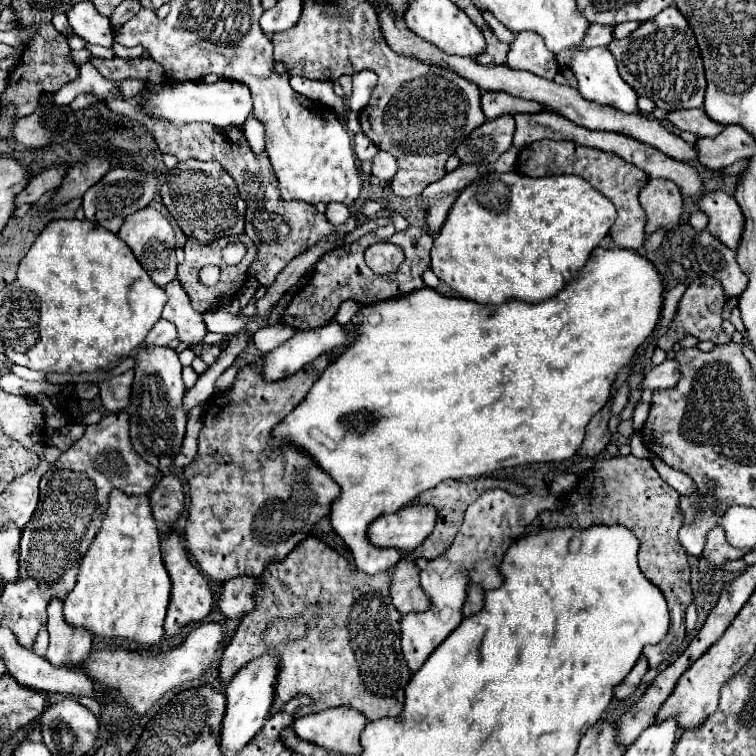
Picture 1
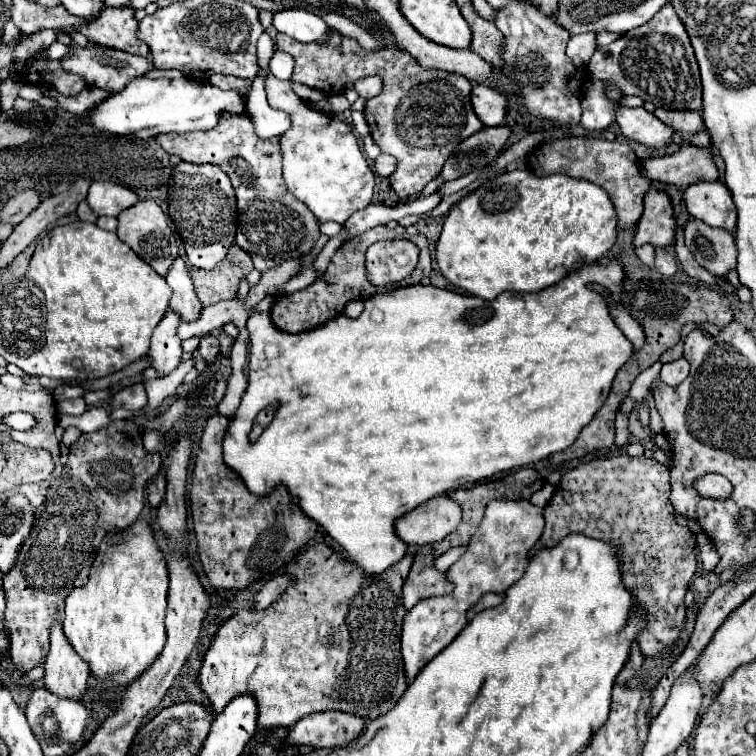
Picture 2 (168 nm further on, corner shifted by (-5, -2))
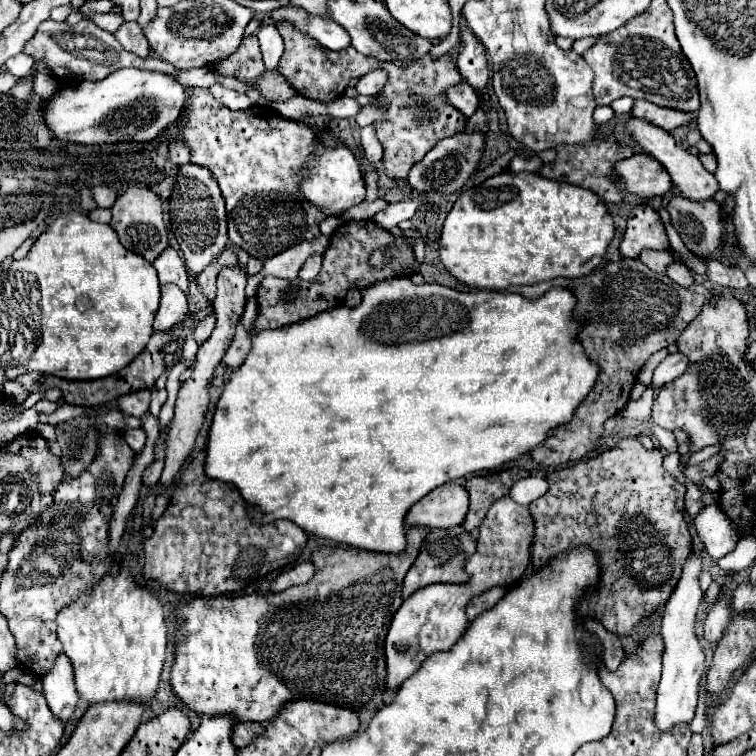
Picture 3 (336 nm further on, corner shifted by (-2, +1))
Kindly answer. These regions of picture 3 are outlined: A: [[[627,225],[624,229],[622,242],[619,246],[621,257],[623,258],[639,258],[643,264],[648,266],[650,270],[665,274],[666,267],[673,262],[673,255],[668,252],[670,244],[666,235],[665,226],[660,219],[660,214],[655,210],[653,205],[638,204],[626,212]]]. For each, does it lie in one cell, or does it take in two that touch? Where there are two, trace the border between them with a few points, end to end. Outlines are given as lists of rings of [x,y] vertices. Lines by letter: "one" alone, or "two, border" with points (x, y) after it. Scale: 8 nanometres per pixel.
A: two, border (667, 251), (644, 248), (638, 255), (639, 257)

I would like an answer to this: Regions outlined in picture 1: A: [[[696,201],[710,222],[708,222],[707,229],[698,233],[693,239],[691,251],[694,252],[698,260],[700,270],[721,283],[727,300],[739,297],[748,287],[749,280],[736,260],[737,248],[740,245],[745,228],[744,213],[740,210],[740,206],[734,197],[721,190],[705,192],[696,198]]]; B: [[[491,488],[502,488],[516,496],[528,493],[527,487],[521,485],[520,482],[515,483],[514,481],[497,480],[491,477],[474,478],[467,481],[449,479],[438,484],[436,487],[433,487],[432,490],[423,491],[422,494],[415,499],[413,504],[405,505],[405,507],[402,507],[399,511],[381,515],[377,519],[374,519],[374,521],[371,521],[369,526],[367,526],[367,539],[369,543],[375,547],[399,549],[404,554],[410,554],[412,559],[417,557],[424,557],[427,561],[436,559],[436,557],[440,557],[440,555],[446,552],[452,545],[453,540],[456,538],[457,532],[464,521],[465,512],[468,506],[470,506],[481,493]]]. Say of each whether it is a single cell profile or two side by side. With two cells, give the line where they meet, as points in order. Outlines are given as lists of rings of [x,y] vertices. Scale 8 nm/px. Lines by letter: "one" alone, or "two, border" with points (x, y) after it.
A: two, border (706, 230), (721, 242), (735, 252)
B: two, border (415, 502), (430, 503), (435, 508), (436, 517), (431, 532), (409, 553)

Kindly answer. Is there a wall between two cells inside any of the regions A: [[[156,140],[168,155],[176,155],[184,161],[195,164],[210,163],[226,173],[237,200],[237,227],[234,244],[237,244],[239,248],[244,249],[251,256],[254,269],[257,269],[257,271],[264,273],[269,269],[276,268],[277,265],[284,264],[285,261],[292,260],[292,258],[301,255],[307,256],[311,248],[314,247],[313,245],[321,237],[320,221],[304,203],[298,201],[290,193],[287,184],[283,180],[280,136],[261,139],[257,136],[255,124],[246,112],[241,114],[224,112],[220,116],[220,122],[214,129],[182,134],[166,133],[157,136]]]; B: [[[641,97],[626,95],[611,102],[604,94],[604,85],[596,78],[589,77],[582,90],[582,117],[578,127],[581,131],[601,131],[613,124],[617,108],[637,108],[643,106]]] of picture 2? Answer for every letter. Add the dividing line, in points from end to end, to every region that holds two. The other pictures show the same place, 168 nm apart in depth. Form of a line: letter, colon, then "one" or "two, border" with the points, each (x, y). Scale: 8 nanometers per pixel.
A: one
B: one

